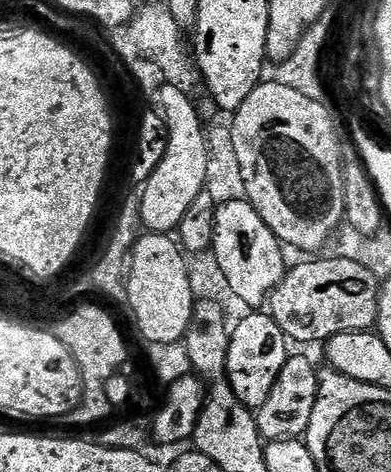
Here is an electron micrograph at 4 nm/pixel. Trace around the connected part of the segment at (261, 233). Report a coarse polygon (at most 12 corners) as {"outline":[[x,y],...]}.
{"outline":[[249,200],[219,204],[212,249],[252,310],[288,271]]}

